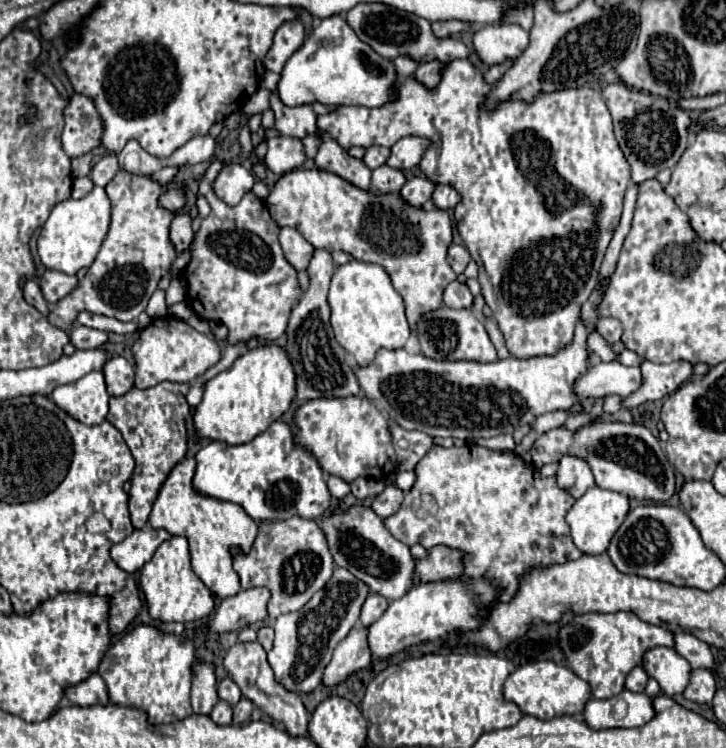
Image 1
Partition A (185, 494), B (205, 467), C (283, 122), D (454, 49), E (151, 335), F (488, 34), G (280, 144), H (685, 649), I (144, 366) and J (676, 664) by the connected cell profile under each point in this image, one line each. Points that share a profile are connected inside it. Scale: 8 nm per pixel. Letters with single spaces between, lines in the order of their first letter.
A
B
C
D
E I
F
G
H
J

